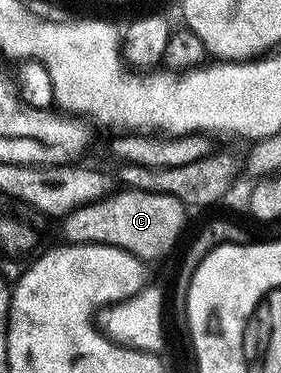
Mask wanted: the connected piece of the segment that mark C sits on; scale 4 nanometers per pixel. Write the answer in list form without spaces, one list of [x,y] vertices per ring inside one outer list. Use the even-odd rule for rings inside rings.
[[[122,188],[108,197],[87,207],[71,211],[60,222],[61,233],[70,245],[106,245],[119,247],[146,263],[165,257],[177,245],[185,229],[187,206],[169,194],[155,194],[151,191]]]

